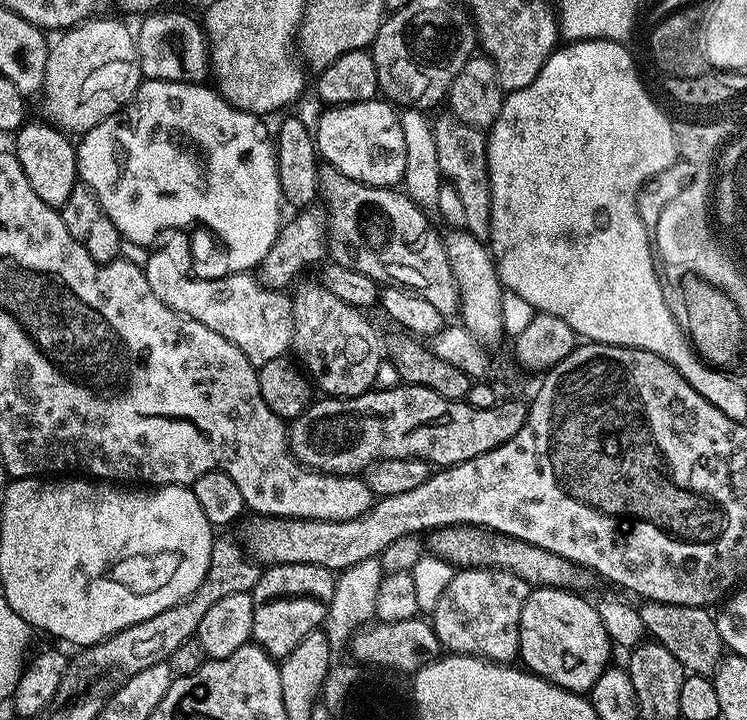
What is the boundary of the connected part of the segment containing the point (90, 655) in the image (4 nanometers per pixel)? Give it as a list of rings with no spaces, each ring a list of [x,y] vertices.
[[[228,536],[222,537],[221,540],[220,537],[213,539],[206,578],[202,578],[202,584],[189,600],[182,601],[178,606],[162,614],[154,614],[154,618],[146,618],[146,622],[138,622],[102,642],[89,644],[83,650],[77,651],[80,653],[77,654],[76,660],[74,656],[67,672],[64,673],[63,691],[72,692],[71,694],[79,693],[82,686],[92,682],[87,680],[92,680],[103,672],[131,674],[146,670],[146,666],[165,663],[172,651],[195,637],[206,610],[210,610],[214,602],[226,598],[226,594],[251,592],[258,582],[262,568],[237,541],[236,544]]]

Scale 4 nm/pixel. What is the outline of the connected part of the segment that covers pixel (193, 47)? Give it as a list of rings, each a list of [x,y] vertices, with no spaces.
[[[157,10],[143,17],[140,29],[135,29],[136,49],[140,74],[144,80],[165,80],[166,82],[200,82],[209,75],[210,55],[207,35],[201,21],[184,12]]]

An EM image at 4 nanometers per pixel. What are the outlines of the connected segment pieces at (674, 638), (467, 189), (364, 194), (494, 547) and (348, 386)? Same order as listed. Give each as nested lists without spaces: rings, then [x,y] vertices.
[[[644,600],[639,605],[642,626],[655,643],[666,646],[674,658],[684,667],[685,673],[711,677],[720,665],[726,649],[718,634],[716,617],[708,608],[659,604],[657,600]]]
[[[445,114],[435,117],[432,125],[434,146],[438,148],[438,166],[443,179],[453,184],[462,194],[468,223],[466,231],[472,236],[487,237],[490,230],[492,202],[490,200],[490,174],[488,173],[488,138],[481,129],[470,126],[457,116]]]
[[[327,166],[320,169],[320,191],[328,213],[328,256],[350,270],[358,270],[377,282],[391,282],[409,288],[426,298],[446,318],[460,311],[460,291],[450,266],[450,258],[444,249],[442,236],[432,229],[429,213],[408,196],[407,192],[395,187],[372,188],[346,178],[337,168]]]
[[[455,526],[437,528],[431,533],[431,551],[435,555],[462,568],[504,568],[508,572],[517,572],[530,586],[538,588],[565,588],[568,592],[584,590],[594,581],[594,574],[589,568],[562,558],[558,554],[550,554],[550,550],[542,550],[533,544],[515,540],[509,536],[499,534],[489,535],[479,526]]]
[[[315,279],[312,280],[306,281],[305,284],[297,283],[296,292],[291,293],[292,317],[294,318],[291,351],[295,359],[300,368],[310,377],[311,383],[317,389],[320,387],[324,391],[321,393],[325,397],[361,396],[364,392],[373,391],[378,378],[378,366],[382,359],[382,336],[380,340],[375,326],[364,317],[367,315],[361,309],[342,302],[342,298],[330,294],[330,290],[326,290],[324,284]]]

